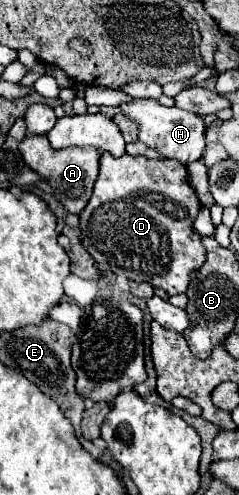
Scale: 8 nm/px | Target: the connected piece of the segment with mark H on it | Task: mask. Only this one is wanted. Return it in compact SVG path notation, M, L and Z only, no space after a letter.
M135 98L131 104L121 106L123 114L139 122L139 140L157 150L163 158L179 160L181 164L191 164L203 156L205 150L205 124L203 120L187 110L181 110L177 106L167 108L161 106L153 98Z

